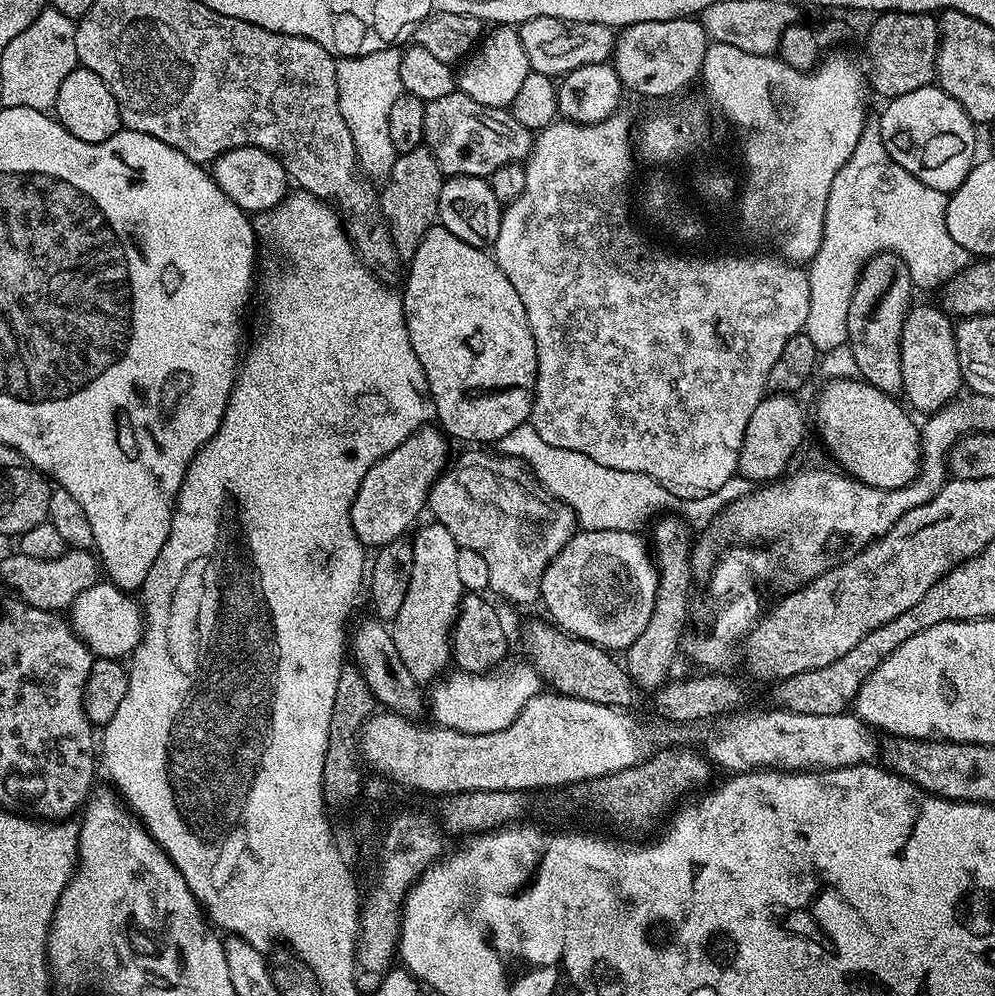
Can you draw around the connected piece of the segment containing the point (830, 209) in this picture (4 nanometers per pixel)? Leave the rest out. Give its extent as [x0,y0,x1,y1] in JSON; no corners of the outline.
[804,119,970,354]

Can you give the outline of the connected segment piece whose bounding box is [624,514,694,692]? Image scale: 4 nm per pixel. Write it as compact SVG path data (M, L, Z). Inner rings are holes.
M664 514L655 521L650 536L650 551L654 557L658 588L654 598L654 612L650 614L645 630L625 651L625 671L641 691L657 691L671 677L670 670L678 652L682 630L688 620L688 591L692 588L692 545L689 525L679 515ZM660 520L660 521L659 521Z

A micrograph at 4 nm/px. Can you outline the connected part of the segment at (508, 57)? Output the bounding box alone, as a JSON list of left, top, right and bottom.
[458,26,530,110]

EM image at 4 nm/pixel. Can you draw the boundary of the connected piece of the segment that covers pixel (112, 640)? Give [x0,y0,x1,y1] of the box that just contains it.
[70,582,144,660]

